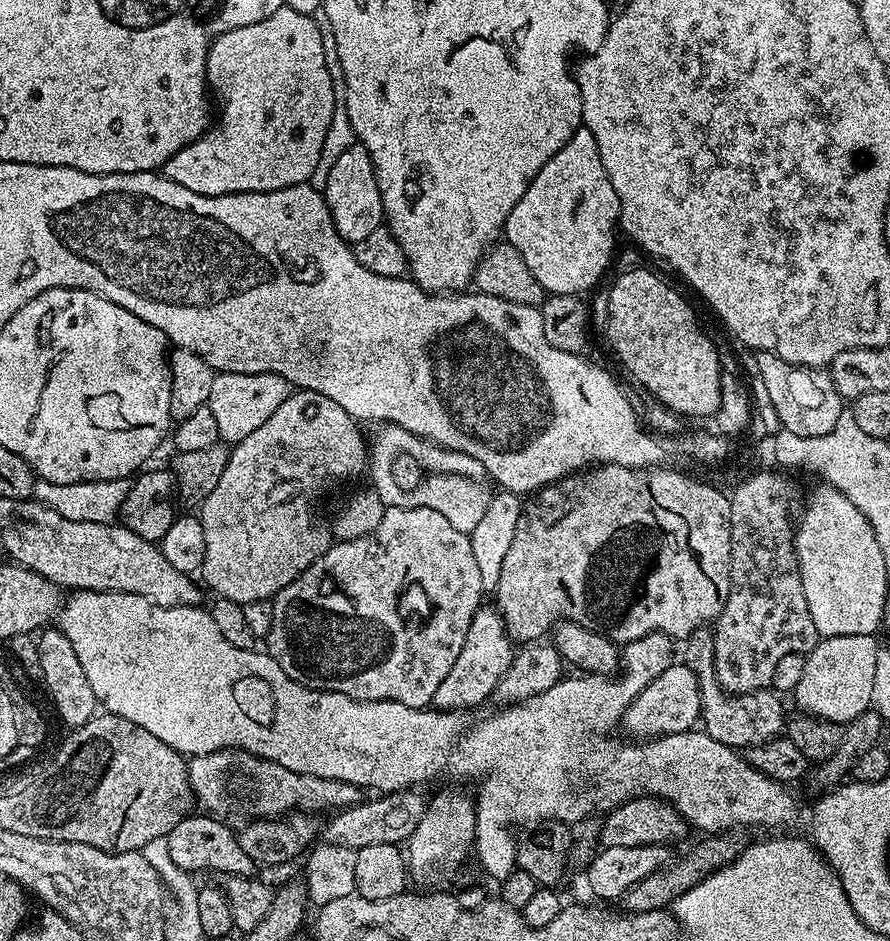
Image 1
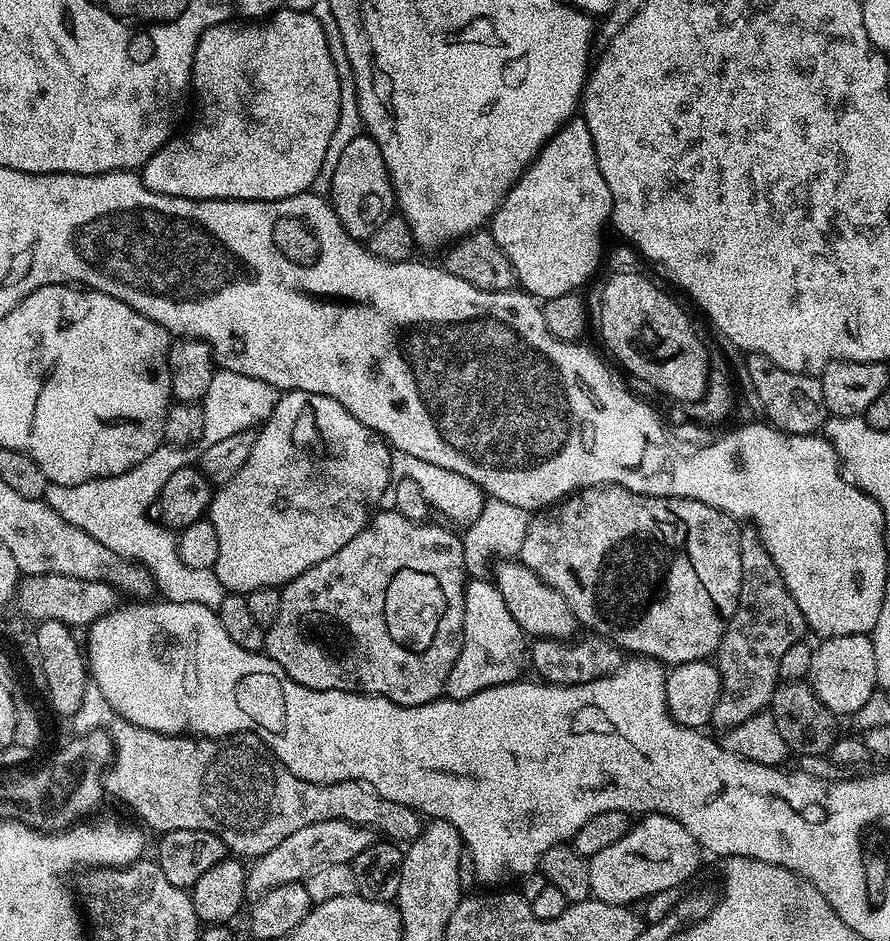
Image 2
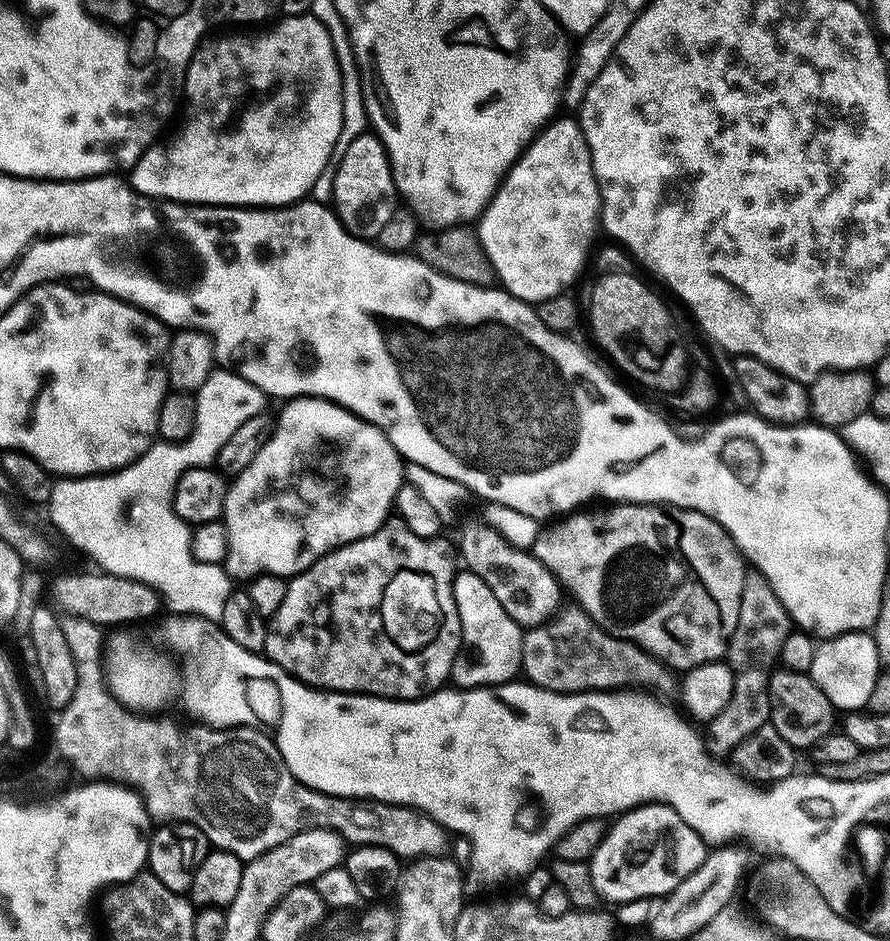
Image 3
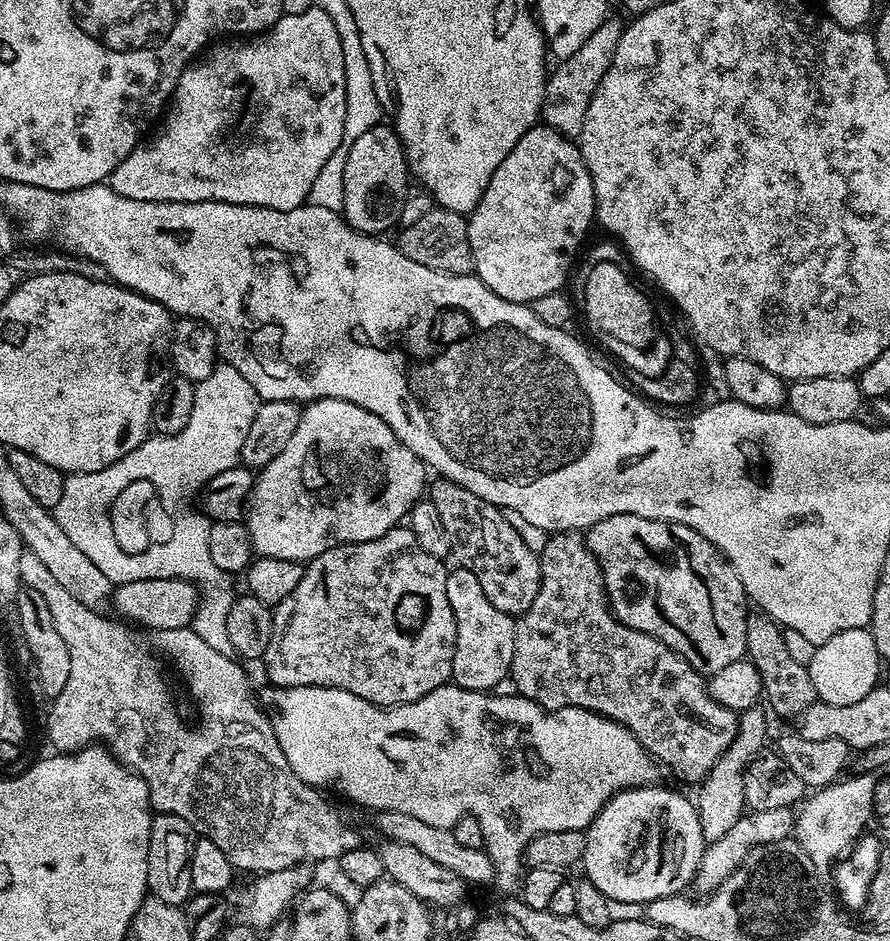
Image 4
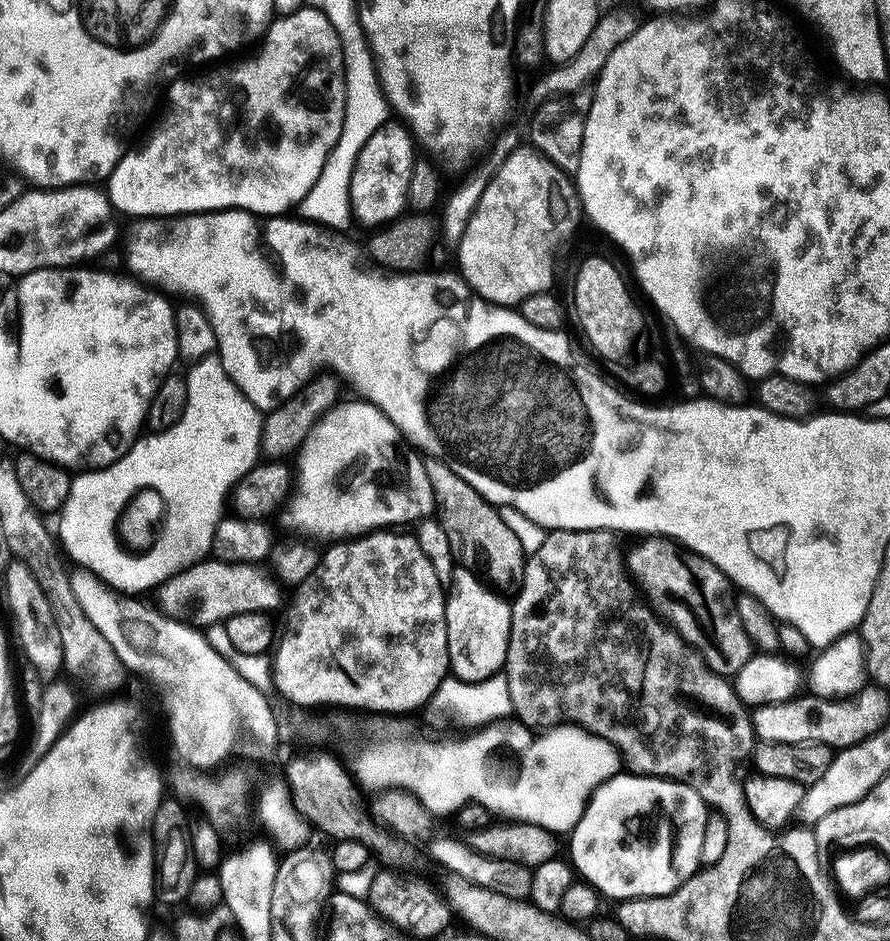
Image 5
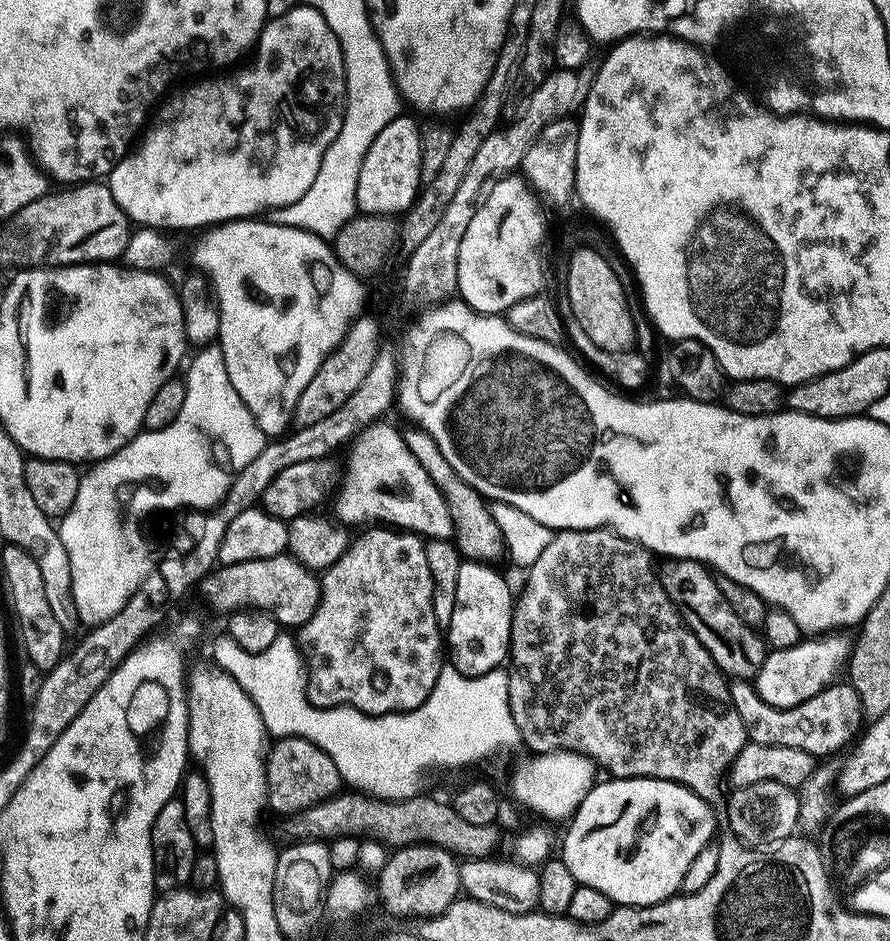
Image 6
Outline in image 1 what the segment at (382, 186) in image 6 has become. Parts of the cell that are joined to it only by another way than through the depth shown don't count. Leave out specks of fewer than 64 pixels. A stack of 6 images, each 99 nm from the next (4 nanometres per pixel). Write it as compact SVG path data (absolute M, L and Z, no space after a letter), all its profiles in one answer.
M358 142L352 144L350 150L344 151L338 157L338 162L334 162L334 166L330 166L330 178L326 178L322 195L333 226L349 245L362 242L362 238L367 238L373 230L378 230L385 223L376 171L370 162L370 154Z

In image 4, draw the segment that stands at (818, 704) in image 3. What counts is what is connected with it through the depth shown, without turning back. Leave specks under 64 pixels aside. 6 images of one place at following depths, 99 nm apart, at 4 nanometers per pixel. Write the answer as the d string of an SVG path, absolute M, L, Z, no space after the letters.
M756 610L751 613L746 622L747 655L760 675L760 687L763 699L768 699L767 707L772 707L773 717L781 716L784 720L795 721L812 704L817 703L814 682L810 682L810 674L805 664L794 662L794 658L786 651L784 628L770 616Z

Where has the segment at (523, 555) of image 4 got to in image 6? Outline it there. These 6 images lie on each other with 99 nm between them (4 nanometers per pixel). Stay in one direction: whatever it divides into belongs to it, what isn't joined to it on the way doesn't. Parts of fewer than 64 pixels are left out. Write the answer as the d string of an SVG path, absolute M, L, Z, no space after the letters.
M408 426L408 429L406 427L403 429L402 435L410 454L414 454L418 458L418 462L422 462L422 470L426 470L426 474L430 474L430 482L434 482L434 486L438 486L438 490L446 502L446 510L450 510L451 539L454 541L456 549L460 551L461 557L464 560L476 560L480 564L495 565L496 560L503 561L506 549L502 530L498 530L498 522L494 522L485 497L481 496L478 490L474 490L474 486L467 484L456 473L454 466L450 466L450 462L446 462L442 450L438 450L438 442L434 442L434 438L430 438L430 434L426 434L418 427Z

